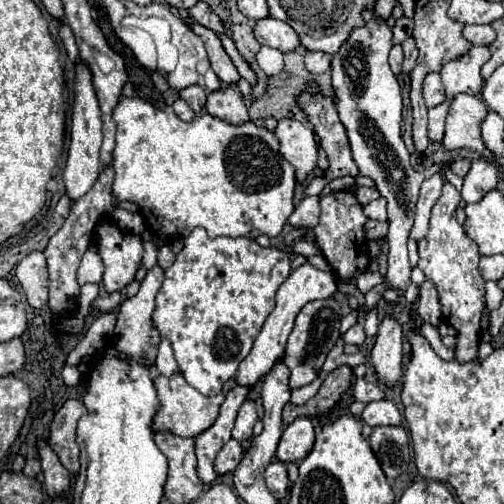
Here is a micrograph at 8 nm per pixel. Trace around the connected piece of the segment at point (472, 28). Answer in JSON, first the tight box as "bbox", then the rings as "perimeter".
{"bbox":[464,25,496,45],"perimeter":[[[464,25],[464,37],[474,45],[490,45],[496,33],[490,25]]]}

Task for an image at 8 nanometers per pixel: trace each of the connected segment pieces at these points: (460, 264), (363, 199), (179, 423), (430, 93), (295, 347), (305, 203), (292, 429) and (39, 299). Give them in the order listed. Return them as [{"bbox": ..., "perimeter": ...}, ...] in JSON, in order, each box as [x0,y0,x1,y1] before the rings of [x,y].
[{"bbox":[418,181,486,363],"perimeter":[[[446,181],[442,195],[432,207],[430,231],[424,239],[418,241],[418,253],[420,253],[418,267],[424,271],[424,275],[430,281],[434,281],[438,289],[444,321],[450,323],[458,331],[456,361],[464,363],[478,357],[480,317],[482,317],[482,307],[486,305],[486,299],[484,299],[484,279],[478,273],[478,261],[480,261],[478,247],[472,239],[468,239],[468,235],[458,225],[456,215],[454,215],[458,203],[460,203],[458,189]]]},{"bbox":[356,187,380,205],"perimeter":[[[358,187],[358,189],[356,189],[356,197],[358,197],[358,201],[360,201],[362,205],[366,205],[366,203],[378,199],[380,193],[378,193],[376,189],[370,189],[370,187]]]},{"bbox":[152,371,236,437],"perimeter":[[[176,371],[172,377],[164,377],[164,375],[156,375],[154,377],[154,387],[156,387],[156,393],[158,393],[158,401],[160,401],[160,407],[152,419],[152,429],[154,431],[172,431],[180,437],[196,437],[200,435],[204,429],[208,429],[216,417],[218,417],[218,409],[226,397],[226,393],[230,389],[236,387],[236,379],[230,379],[226,381],[226,385],[222,385],[222,391],[214,397],[206,397],[202,393],[198,393],[194,387],[190,387],[182,373]]]},{"bbox":[424,73,444,107],"perimeter":[[[428,73],[426,79],[424,79],[424,101],[428,107],[436,107],[444,101],[444,87],[442,87],[442,81],[440,81],[440,75],[438,73]]]},{"bbox":[282,299,340,389],"perimeter":[[[334,299],[326,301],[310,301],[302,307],[302,311],[296,317],[296,325],[288,337],[286,353],[282,357],[282,363],[290,369],[290,389],[300,389],[308,383],[312,383],[318,377],[318,371],[322,369],[322,363],[328,355],[328,351],[336,345],[340,339],[340,313],[338,303]]]},{"bbox":[290,197,320,229],"perimeter":[[[304,197],[294,213],[290,215],[290,225],[292,227],[300,227],[300,229],[312,229],[318,225],[318,215],[320,215],[320,205],[318,205],[320,197]]]},{"bbox":[276,417,314,463],"perimeter":[[[308,417],[294,419],[282,433],[276,457],[282,463],[302,461],[314,447],[314,427]]]},{"bbox":[16,251,48,309],"perimeter":[[[42,251],[28,253],[16,267],[16,277],[26,293],[28,303],[40,309],[48,303],[48,269]]]}]

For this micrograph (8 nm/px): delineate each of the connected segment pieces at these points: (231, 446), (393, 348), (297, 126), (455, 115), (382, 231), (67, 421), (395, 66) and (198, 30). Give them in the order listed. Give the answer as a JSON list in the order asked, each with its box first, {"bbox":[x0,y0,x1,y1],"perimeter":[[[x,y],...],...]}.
[{"bbox":[214,439,242,475],"perimeter":[[[230,439],[230,441],[222,447],[222,451],[218,453],[214,467],[216,467],[216,471],[218,471],[220,475],[226,475],[226,473],[232,473],[232,471],[238,467],[240,459],[242,459],[242,445],[240,445],[236,439]]]},{"bbox":[370,317,404,387],"perimeter":[[[386,317],[380,323],[376,343],[370,353],[370,363],[374,365],[376,377],[380,383],[392,387],[402,379],[402,355],[404,355],[404,341],[402,341],[402,327],[394,317]]]},{"bbox":[274,119,318,181],"perimeter":[[[280,119],[274,135],[280,141],[282,157],[296,169],[298,181],[304,181],[306,175],[316,167],[318,159],[318,147],[312,129],[296,119]]]},{"bbox":[444,95,494,161],"perimeter":[[[456,95],[448,119],[446,119],[446,133],[444,133],[444,147],[446,149],[460,149],[468,147],[480,153],[484,159],[494,161],[494,153],[486,149],[480,133],[480,125],[486,119],[486,105],[482,99],[474,95]]]},{"bbox":[366,221,388,241],"perimeter":[[[384,221],[384,223],[366,223],[366,237],[378,241],[380,237],[386,237],[386,229],[388,229],[388,221]]]},{"bbox":[48,399,86,475],"perimeter":[[[68,399],[54,415],[50,423],[50,435],[48,435],[48,443],[52,445],[52,451],[58,455],[60,463],[74,475],[78,475],[80,471],[76,423],[84,413],[86,413],[86,407],[82,405],[80,399]]]},{"bbox":[388,45,402,75],"perimeter":[[[394,45],[394,47],[390,49],[388,61],[390,61],[392,71],[394,71],[396,75],[400,75],[400,65],[402,65],[402,45]]]},{"bbox":[180,11,240,85],"perimeter":[[[180,11],[180,13],[182,13],[182,17],[192,25],[192,31],[194,31],[196,35],[200,35],[200,39],[204,41],[206,51],[208,51],[208,57],[210,57],[210,63],[212,63],[212,69],[214,69],[214,73],[218,75],[218,79],[224,81],[224,83],[228,83],[228,85],[238,83],[238,81],[240,81],[240,75],[238,75],[234,63],[230,61],[228,53],[222,49],[222,43],[220,43],[220,39],[218,39],[218,35],[216,35],[212,29],[206,29],[206,27],[194,23],[194,21],[188,17],[186,11]]]}]

